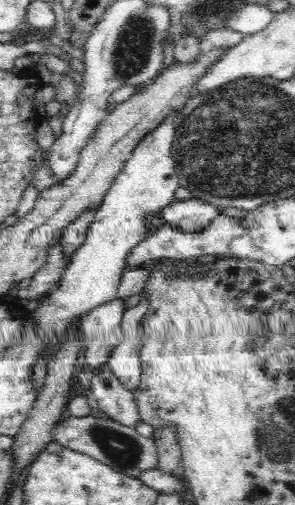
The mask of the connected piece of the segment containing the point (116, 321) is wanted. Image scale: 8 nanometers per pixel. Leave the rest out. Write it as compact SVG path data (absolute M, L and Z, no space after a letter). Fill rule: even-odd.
M114 297L111 301L90 309L81 318L84 331L84 348L90 373L109 362L111 352L122 340L122 316L127 311L126 301Z

